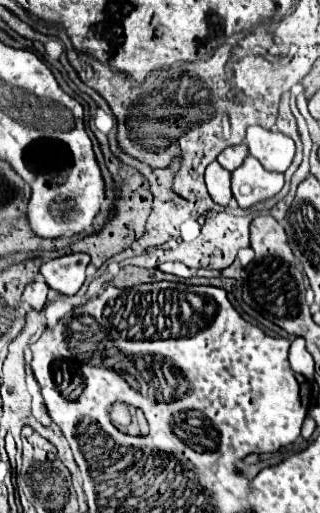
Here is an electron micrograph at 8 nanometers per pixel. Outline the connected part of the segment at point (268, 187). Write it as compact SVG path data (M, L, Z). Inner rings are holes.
M247 156L245 162L231 172L231 190L241 208L273 198L283 188L283 174L269 172L259 160Z

